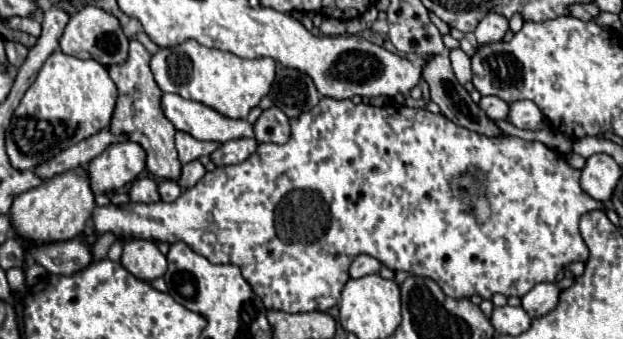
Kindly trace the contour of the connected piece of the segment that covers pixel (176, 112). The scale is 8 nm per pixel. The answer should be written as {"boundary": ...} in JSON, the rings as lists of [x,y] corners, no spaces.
{"boundary":[[[163,93],[161,107],[165,117],[175,125],[175,129],[185,131],[201,141],[225,143],[239,137],[253,137],[249,121],[223,117],[215,109],[197,101],[183,99],[175,93]]]}

